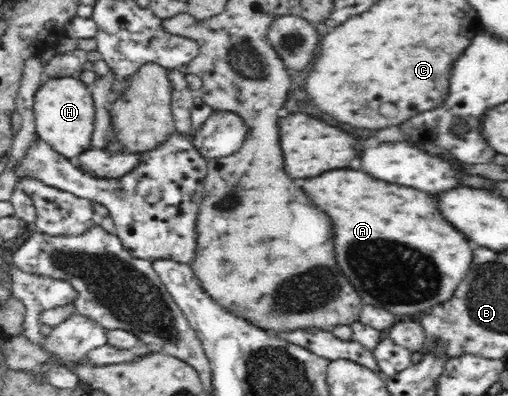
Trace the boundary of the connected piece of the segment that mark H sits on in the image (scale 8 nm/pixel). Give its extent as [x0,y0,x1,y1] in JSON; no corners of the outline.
[32,75,96,158]

